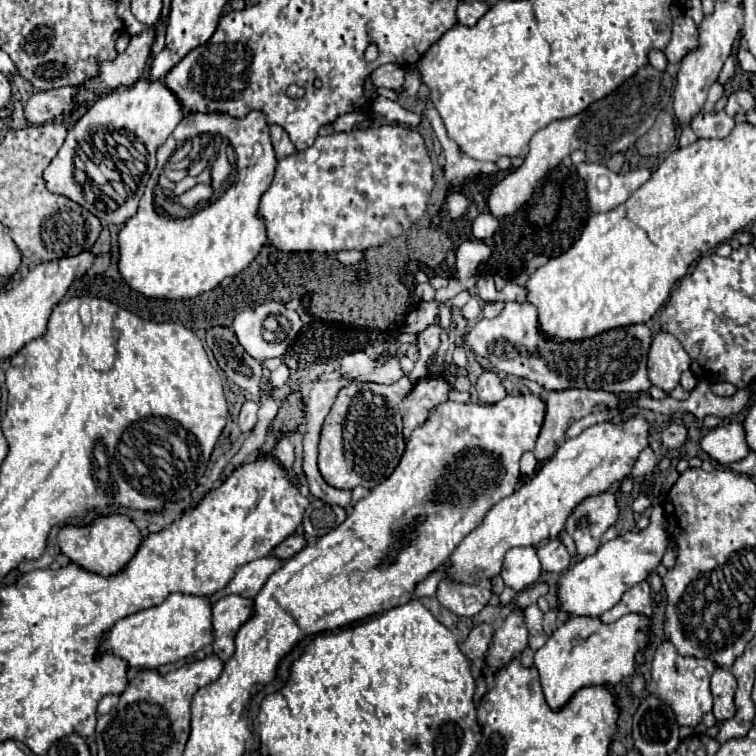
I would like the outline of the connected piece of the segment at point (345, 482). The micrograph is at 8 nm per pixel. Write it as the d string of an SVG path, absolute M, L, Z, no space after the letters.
M402 377L392 385L350 383L338 393L332 411L324 421L318 445L318 469L328 485L336 489L354 489L358 485L374 489L392 475L406 447L398 403L410 389L410 379Z

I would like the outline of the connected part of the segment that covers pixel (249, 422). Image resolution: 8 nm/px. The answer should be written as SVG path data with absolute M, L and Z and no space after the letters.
M244 401L240 417L238 417L238 427L240 431L252 431L252 427L256 425L256 411L258 411L258 403L256 401Z

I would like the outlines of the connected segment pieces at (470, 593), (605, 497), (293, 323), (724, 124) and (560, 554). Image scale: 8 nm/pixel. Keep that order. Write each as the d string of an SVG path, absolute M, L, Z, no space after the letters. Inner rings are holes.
M442 579L438 585L438 601L456 615L472 617L482 611L492 595L492 585L488 579L482 579L478 585L462 585L448 579Z
M614 491L582 499L566 521L566 533L574 539L578 555L592 555L600 547L602 533L618 519L618 497Z
M264 303L254 309L246 309L234 317L232 329L240 341L240 345L254 357L254 359L272 359L282 357L286 347L297 337L302 327L302 321L296 311L288 310L282 303ZM268 315L286 315L290 321L290 333L286 337L286 345L282 341L268 343L262 339L262 321Z
M702 111L692 119L690 127L700 139L724 139L726 135L730 135L734 127L734 119L728 117L724 111L716 111L716 113Z
M558 537L550 539L546 545L540 545L536 551L538 551L538 557L540 557L540 563L542 563L544 571L564 573L570 567L572 557L568 555L564 543Z

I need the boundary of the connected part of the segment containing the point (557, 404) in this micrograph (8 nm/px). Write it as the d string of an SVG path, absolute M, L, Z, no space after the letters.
M566 389L566 391L550 391L546 393L546 419L542 425L542 431L538 435L538 443L534 449L534 455L538 461L546 461L554 455L554 451L564 443L564 433L570 427L570 423L582 419L584 415L590 415L598 409L608 409L608 407L618 407L618 397L614 393L606 393L602 389L592 391L592 389Z

